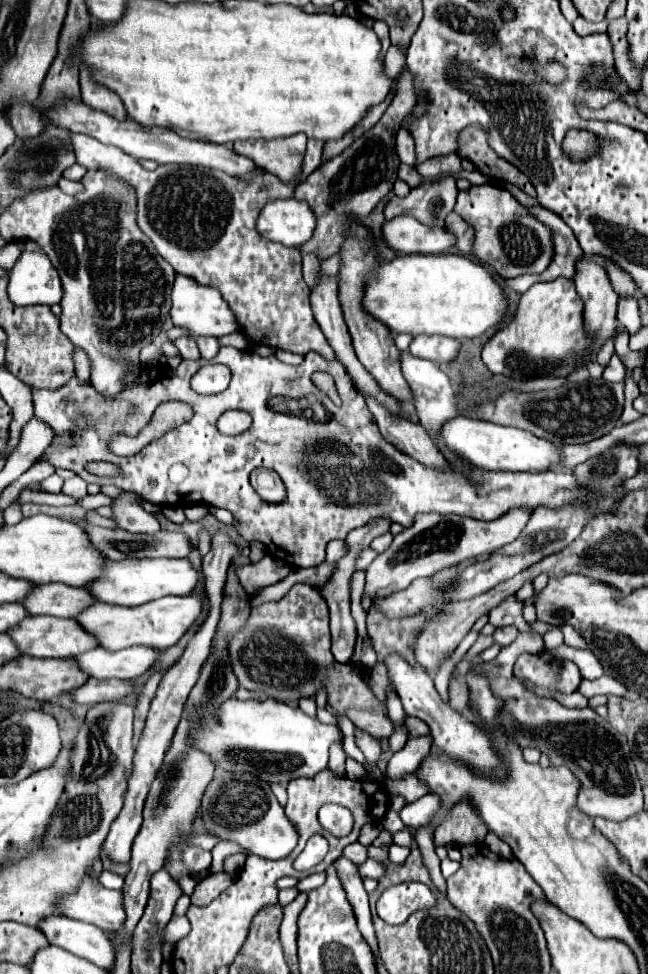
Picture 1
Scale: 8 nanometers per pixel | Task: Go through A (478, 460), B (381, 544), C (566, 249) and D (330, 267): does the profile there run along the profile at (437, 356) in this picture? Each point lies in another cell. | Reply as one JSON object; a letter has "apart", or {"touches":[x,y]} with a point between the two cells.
{"A":"apart","B":"apart","C":"apart","D":"apart"}

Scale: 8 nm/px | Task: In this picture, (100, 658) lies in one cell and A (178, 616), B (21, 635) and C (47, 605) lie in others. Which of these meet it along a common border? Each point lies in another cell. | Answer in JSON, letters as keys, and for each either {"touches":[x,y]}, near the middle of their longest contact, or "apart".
{"A":{"touches":[130,647]},"B":{"touches":[86,651]},"C":"apart"}

